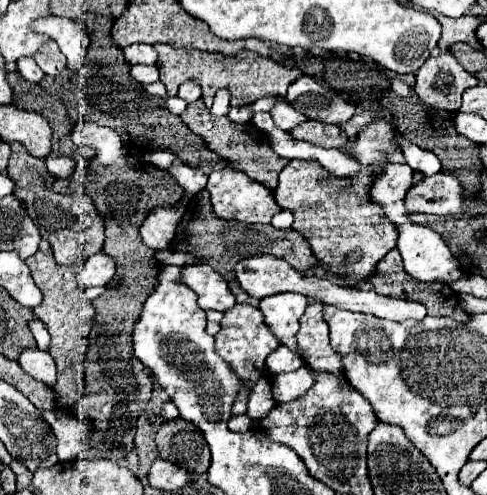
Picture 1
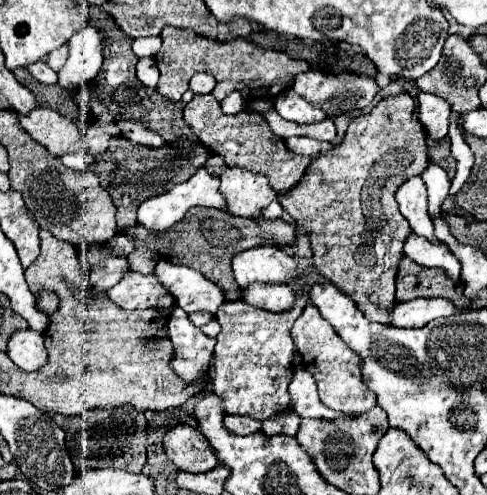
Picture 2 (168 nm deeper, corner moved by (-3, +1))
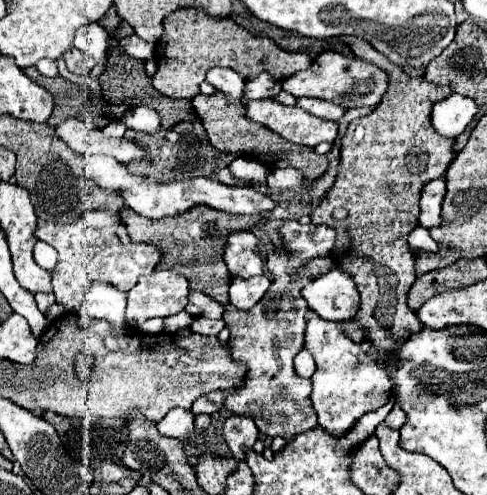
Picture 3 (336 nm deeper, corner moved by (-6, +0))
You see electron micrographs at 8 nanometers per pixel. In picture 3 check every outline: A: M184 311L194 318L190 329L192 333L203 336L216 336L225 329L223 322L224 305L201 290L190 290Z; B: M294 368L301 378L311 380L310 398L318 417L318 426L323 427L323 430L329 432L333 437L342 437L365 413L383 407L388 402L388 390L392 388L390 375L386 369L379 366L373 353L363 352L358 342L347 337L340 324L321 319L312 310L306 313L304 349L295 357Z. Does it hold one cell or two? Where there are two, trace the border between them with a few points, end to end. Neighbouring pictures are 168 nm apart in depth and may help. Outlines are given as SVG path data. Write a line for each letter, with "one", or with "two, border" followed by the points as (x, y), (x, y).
A: two, border (194, 318), (196, 316), (205, 316), (212, 319), (221, 318)
B: two, border (304, 347), (315, 364), (315, 370), (310, 378)

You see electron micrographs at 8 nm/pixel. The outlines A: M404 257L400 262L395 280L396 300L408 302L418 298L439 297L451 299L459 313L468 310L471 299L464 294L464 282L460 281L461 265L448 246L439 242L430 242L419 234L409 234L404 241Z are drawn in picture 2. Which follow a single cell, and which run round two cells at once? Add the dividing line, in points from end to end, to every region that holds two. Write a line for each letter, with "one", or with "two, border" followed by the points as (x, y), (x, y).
A: two, border (404, 257), (408, 257), (412, 261), (423, 265), (440, 267), (451, 279), (459, 280)

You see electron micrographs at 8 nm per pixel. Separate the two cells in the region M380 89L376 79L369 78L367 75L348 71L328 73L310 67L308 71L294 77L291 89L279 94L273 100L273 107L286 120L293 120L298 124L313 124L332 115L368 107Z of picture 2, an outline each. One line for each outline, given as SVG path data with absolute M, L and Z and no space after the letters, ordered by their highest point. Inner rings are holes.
M310 67L306 72L294 77L291 90L298 96L308 100L312 105L321 108L327 117L343 114L356 109L364 109L374 100L381 87L375 78L353 72L328 73Z
M291 89L279 94L273 100L273 107L280 116L286 120L298 122L298 124L313 124L327 117L321 108L312 105Z

